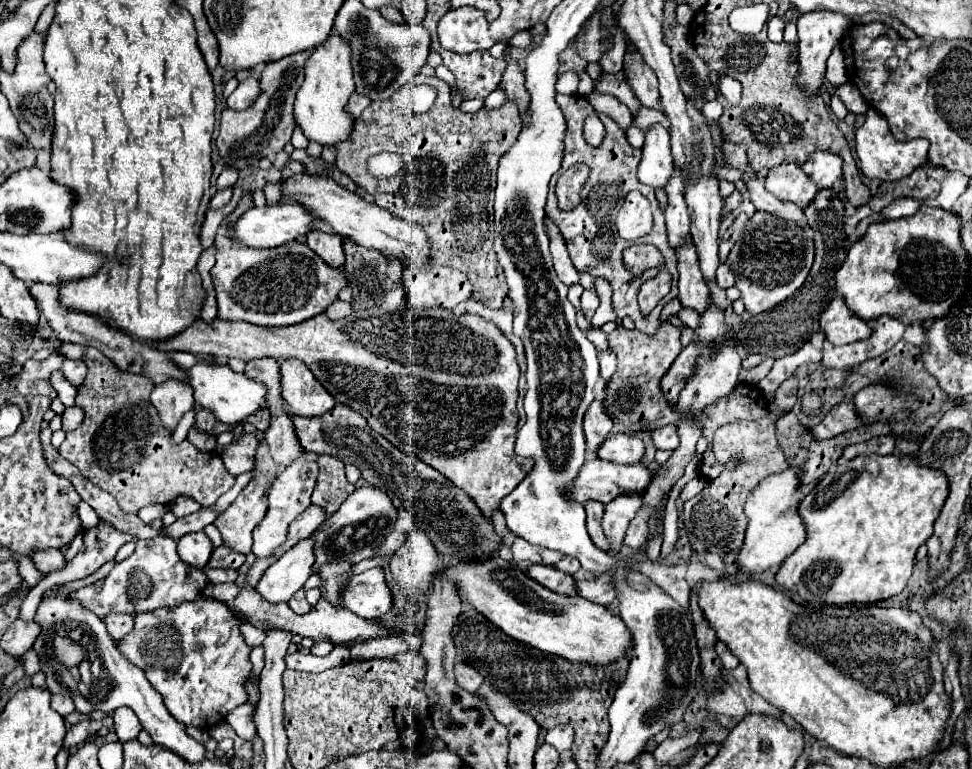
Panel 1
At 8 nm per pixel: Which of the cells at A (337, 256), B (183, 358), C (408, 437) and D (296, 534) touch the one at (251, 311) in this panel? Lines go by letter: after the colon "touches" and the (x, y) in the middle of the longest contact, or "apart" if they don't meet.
A: touches (322, 257)
B: apart
C: touches (267, 325)
D: apart

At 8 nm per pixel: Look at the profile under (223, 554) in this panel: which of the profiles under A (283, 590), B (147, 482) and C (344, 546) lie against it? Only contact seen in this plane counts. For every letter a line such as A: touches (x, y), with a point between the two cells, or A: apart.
A: apart
B: apart
C: apart

